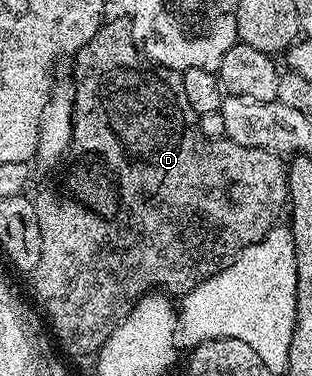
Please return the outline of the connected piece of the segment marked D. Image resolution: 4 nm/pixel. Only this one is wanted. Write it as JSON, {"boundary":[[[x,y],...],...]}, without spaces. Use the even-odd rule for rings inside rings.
{"boundary":[[[129,17],[103,21],[101,28],[73,55],[74,62],[74,111],[72,112],[72,136],[68,151],[70,171],[62,182],[62,195],[57,198],[50,194],[41,203],[37,203],[38,223],[40,224],[40,264],[32,272],[34,294],[46,313],[45,325],[57,342],[63,355],[71,354],[74,358],[86,358],[97,355],[108,336],[130,314],[138,299],[145,294],[164,288],[170,296],[184,296],[204,280],[208,280],[217,270],[228,268],[244,248],[264,240],[266,233],[283,217],[288,206],[286,189],[287,163],[277,154],[264,148],[244,148],[228,137],[207,140],[198,131],[199,115],[195,114],[188,96],[184,96],[182,75],[177,70],[166,66],[155,66],[141,50],[132,36],[132,21]]]}

